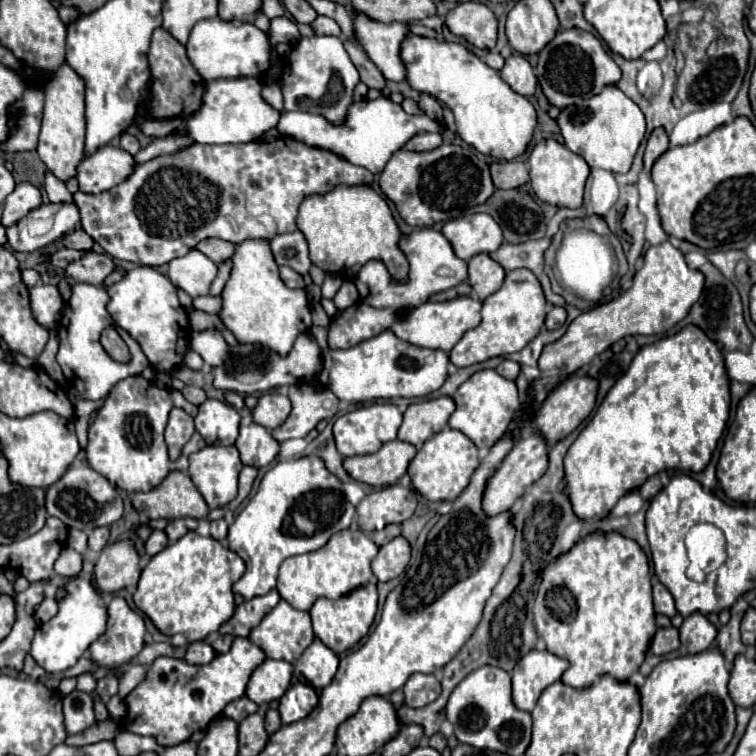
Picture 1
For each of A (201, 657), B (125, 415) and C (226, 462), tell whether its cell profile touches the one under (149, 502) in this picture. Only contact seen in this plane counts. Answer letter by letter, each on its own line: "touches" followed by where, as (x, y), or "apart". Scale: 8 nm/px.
A: apart
B: touches (161, 482)
C: touches (197, 490)

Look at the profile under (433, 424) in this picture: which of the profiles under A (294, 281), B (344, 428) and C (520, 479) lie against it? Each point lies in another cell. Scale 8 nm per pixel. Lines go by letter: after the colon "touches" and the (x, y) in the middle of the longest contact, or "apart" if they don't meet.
A: apart
B: touches (399, 426)
C: apart

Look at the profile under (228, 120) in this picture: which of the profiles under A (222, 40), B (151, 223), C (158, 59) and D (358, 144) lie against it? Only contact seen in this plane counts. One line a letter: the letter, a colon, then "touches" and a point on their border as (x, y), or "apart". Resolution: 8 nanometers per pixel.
A: touches (235, 77)
B: touches (225, 143)
C: touches (199, 104)
D: touches (278, 119)

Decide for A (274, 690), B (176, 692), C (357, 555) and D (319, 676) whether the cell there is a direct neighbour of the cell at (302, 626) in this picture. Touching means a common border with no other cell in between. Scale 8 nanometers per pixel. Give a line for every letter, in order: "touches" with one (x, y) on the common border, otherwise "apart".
A: touches (280, 659)
B: touches (258, 645)
C: touches (293, 605)
D: touches (303, 650)

